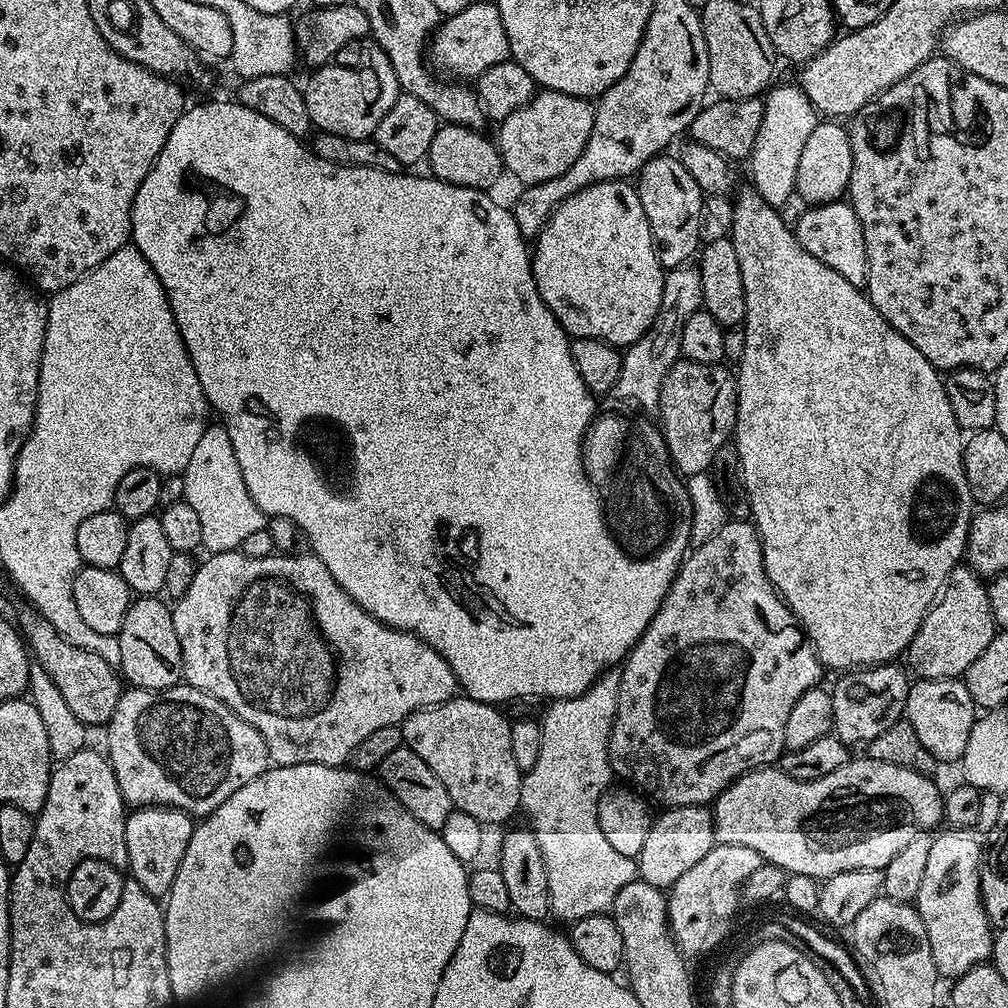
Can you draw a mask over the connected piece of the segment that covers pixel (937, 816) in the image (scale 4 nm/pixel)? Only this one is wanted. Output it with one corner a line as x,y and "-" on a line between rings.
849,758
842,766
838,766
838,770
834,770
834,774
826,774
826,778
818,778
817,780
790,778
776,766
765,766
755,768
753,772
743,772
732,784
727,784
720,791
719,796
711,805
710,811
716,831
717,844
750,846
750,850
757,852
767,863
784,869
785,873
793,876
806,874
812,876
818,882
823,882
830,879
834,874
842,874
846,870
883,870
900,850
909,845
918,830
935,829
937,827
935,824
939,825
943,821
944,797
936,788
932,776
923,776
914,770
906,770
906,766
890,766
890,762
878,762
867,758
861,758
861,760

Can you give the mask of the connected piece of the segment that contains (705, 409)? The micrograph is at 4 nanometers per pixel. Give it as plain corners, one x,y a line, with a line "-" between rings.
681,358
662,382
658,409
658,417
660,416
661,420
659,423
662,425
672,466
681,477
687,478
699,472
708,472
714,462
714,454
718,454
721,446
729,443
733,435
736,426
736,376
728,373
724,367
723,363
703,364

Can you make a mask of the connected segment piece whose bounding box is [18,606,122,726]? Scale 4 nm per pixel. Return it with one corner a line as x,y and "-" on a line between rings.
24,606
21,610
18,628
31,659
50,677
54,686
58,686
66,706
70,706
70,714
74,714
74,718
81,720
85,726
107,725
122,691
122,676
113,664
104,656
79,648
60,636
58,630
54,630
54,626
50,626
50,622
46,622
46,618
42,618
42,614
31,606

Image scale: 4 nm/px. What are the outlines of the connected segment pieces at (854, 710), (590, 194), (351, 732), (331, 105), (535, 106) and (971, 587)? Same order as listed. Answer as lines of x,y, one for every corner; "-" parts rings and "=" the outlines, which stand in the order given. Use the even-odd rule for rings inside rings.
896,662
874,664
862,668
854,668
837,675
840,677
837,678
836,685
831,685
830,688
832,701
834,702
834,722
832,726
835,735
839,736
845,744
849,746
855,746
855,744
866,746
874,738
878,738
878,734
882,734
882,730
890,730
890,726
894,726
894,722
902,719
906,698
908,697
910,676
907,671
904,673
898,665
899,663
=
607,180
591,184
585,188
579,188
576,192
571,192
564,201
558,205
552,212
552,217
548,220
548,225
540,231
540,235
534,241
534,247
531,249
532,273
534,282
538,286
538,294
542,302
554,314
554,318
564,327
569,337
575,338
598,338
605,340
607,344
612,344
615,348
621,350
628,345
638,342
642,334
646,334
648,324
654,322
658,314
658,306
662,306
662,286
664,285
665,269
660,267
656,257
656,243
652,240
650,234
650,222
646,222
646,210
642,210
639,191
635,187
631,188
628,180
=
239,550
235,552
214,552
207,557
205,564
201,563
196,569
193,582
171,605
174,618
174,634
178,634
178,646
182,650
182,662
184,663
184,680
192,688
202,690
218,702
225,704
238,718
250,722
258,734
266,742
268,759
276,766
294,766
295,764
321,764
331,768
339,768
351,761
358,742
363,742
374,730
382,730
382,726
399,726
412,712
419,708
432,708
435,704
441,704
451,700
457,695
458,685
454,670
424,640
420,640
414,634
403,632
397,628
391,628
378,618
374,618
338,582
334,582
334,574
326,570
326,566
317,556
301,554
298,556
285,556
273,554
266,558
250,558
=
379,50
373,51
368,64
361,68
351,68
348,64
333,62
325,64
311,73
308,85
302,91
306,110
310,114
313,125
319,131
338,134
342,138
369,139
375,133
378,122
386,118
390,106
401,96
402,89
394,74
394,66
=
537,91
526,106
499,121
498,147
505,169
513,172
524,186
558,178
570,170
578,154
582,154
590,138
590,130
594,130
595,113
591,99
561,92
=
961,562
946,578
940,595
924,616
922,626
914,634
908,647
906,660
912,663
911,671
926,680
960,678
964,672
990,646
997,634
994,614
990,610
987,583
967,563

